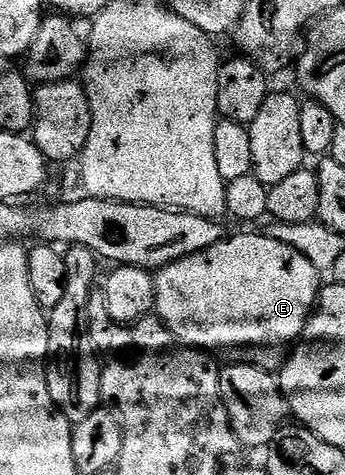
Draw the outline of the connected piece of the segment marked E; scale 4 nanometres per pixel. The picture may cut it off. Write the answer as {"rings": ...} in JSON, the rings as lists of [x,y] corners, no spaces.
{"rings":[[[268,233],[237,234],[234,238],[226,236],[221,239],[219,244],[215,244],[211,248],[207,248],[203,252],[195,252],[195,256],[187,256],[183,260],[175,260],[170,266],[165,266],[163,269],[156,271],[155,314],[156,317],[161,319],[161,323],[174,334],[177,340],[184,342],[187,346],[206,352],[214,352],[213,350],[234,350],[238,354],[236,356],[238,359],[273,372],[284,363],[287,357],[287,348],[292,347],[300,339],[301,333],[305,331],[305,326],[309,322],[309,316],[316,307],[317,296],[323,289],[321,278],[322,275],[315,268],[315,264],[311,264],[311,260],[307,260],[307,256],[303,256],[299,252],[295,252],[295,248],[291,248],[287,244],[269,237]]]}

